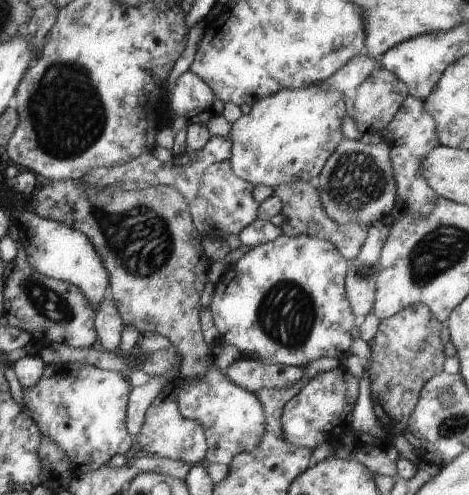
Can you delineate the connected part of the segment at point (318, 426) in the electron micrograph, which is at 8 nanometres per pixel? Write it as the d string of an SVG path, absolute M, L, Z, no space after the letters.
M342 364L338 369L317 374L283 408L283 437L289 443L314 451L318 444L328 442L334 436L334 428L340 426L355 408L359 396L359 380Z

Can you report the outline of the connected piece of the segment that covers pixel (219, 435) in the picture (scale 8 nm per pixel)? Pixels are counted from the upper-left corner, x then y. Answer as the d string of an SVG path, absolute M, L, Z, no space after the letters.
M213 362L201 379L187 385L184 383L177 398L183 415L199 422L206 431L206 462L230 465L240 453L250 452L262 442L267 415L259 395L233 383Z

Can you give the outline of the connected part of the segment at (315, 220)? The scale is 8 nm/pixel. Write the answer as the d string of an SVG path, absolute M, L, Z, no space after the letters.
M294 181L277 186L273 189L273 195L283 202L281 214L283 216L284 234L288 236L312 235L319 239L335 243L335 246L348 258L355 259L359 256L359 250L362 249L367 240L368 225L352 221L346 224L337 223L328 216L318 188L310 186L308 181Z

